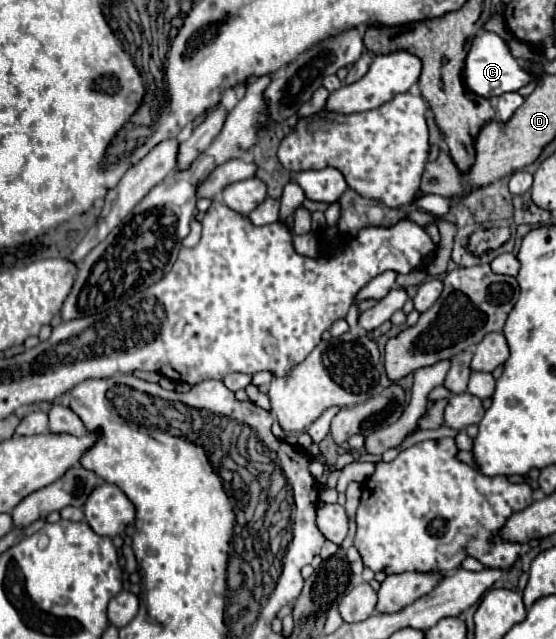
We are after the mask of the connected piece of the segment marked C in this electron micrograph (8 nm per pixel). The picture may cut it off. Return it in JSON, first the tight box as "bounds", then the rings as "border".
{"bounds":[463,31,531,97],"border":[[[485,31],[483,35],[473,39],[467,59],[465,59],[463,75],[465,75],[467,87],[479,97],[491,97],[491,95],[499,97],[503,93],[513,93],[513,91],[519,91],[521,87],[529,85],[529,81],[531,81],[531,75],[527,71],[523,71],[521,63],[509,53],[509,47],[505,45],[505,41],[499,35],[489,33],[489,31]]]}

